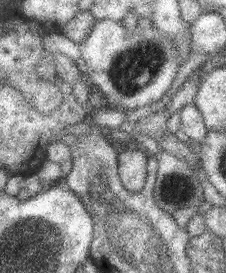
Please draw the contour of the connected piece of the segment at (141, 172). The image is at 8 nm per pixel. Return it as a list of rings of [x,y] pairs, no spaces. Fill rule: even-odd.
[[[143,148],[127,149],[120,154],[120,172],[123,184],[132,192],[142,192],[150,176],[150,155]]]

